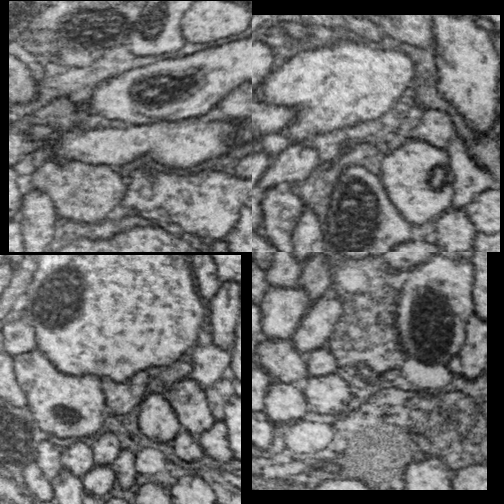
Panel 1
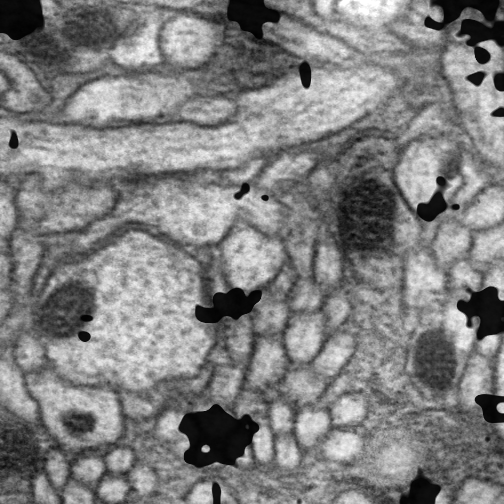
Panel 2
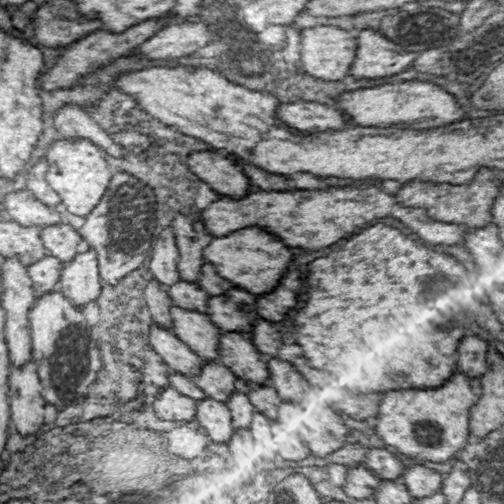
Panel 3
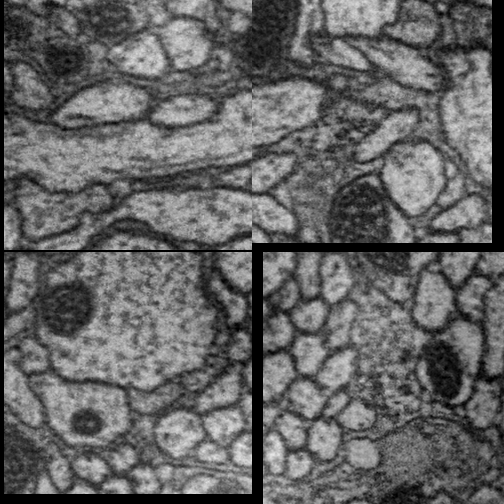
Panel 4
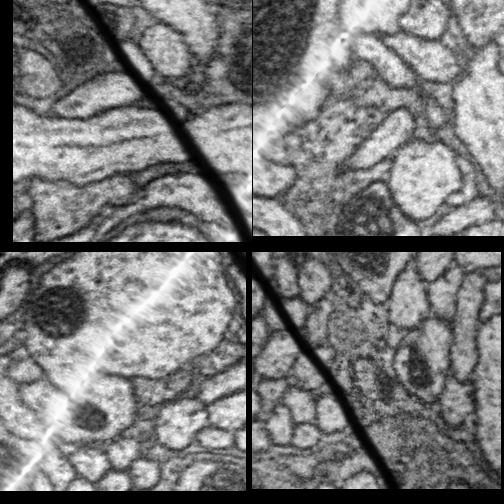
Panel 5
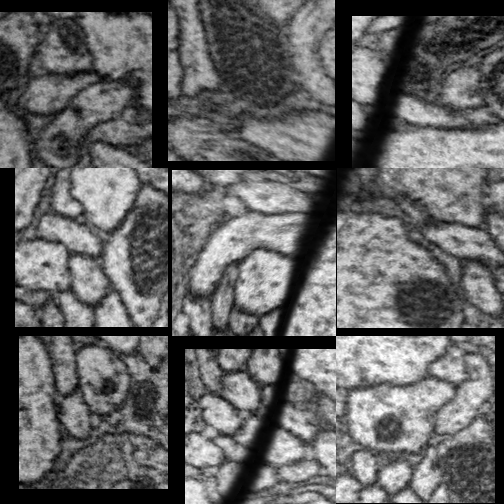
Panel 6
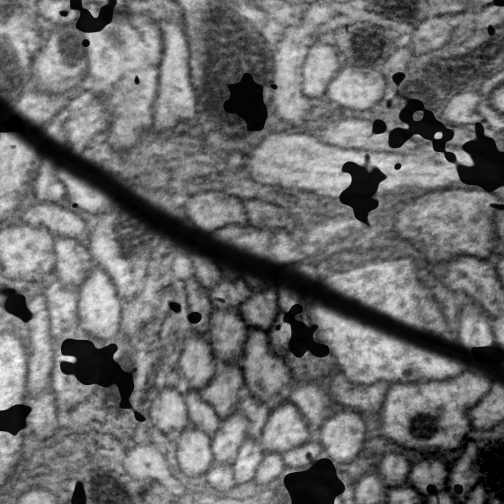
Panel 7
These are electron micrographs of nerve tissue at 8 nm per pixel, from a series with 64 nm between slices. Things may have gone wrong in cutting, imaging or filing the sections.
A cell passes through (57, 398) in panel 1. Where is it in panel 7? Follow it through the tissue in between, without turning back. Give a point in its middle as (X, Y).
(434, 417)

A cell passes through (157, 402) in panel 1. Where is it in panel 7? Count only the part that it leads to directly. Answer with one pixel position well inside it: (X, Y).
(342, 437)

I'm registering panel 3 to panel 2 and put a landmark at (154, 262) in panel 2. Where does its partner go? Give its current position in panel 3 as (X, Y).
(357, 259)

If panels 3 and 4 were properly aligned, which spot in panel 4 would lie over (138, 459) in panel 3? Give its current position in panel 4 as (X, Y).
(399, 457)

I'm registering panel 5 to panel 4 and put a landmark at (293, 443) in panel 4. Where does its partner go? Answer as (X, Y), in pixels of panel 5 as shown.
(300, 410)

